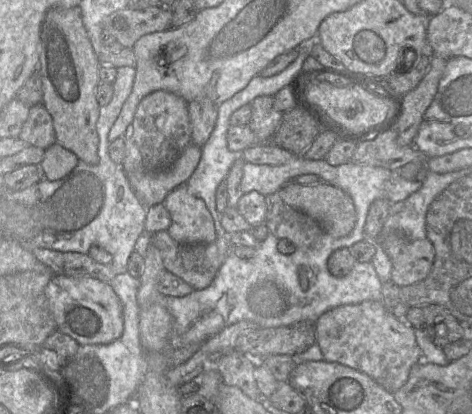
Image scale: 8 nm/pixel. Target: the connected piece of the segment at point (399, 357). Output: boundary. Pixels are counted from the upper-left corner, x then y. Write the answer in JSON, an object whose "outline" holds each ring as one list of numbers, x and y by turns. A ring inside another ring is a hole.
{"outline":[[366,300,335,307,323,313,315,327,316,343,325,361,362,372,392,393,405,385,411,368,423,361,415,329,391,314,382,301]]}

